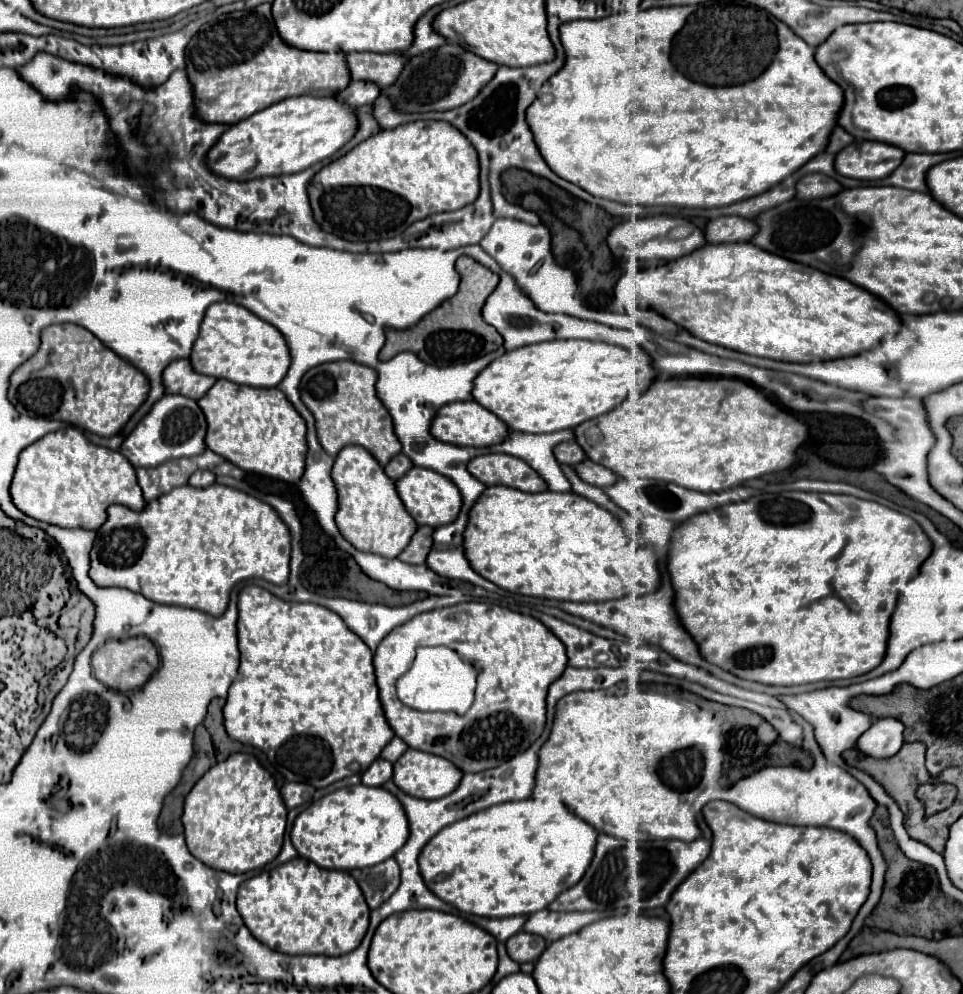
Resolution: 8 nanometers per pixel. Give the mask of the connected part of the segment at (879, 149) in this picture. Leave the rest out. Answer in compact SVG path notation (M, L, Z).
M855 140L835 158L835 170L841 176L857 180L887 178L905 158L901 148L875 140Z

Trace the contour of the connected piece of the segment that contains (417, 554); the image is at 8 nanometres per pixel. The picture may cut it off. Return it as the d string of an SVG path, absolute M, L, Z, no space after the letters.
M419 526L419 530L413 534L409 546L399 554L399 560L407 564L423 564L431 552L433 546L433 528Z

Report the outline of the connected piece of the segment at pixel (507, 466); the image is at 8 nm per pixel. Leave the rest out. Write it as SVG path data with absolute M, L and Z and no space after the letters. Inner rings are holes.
M483 454L469 462L467 470L485 486L511 486L523 492L547 490L545 480L523 460L509 454Z

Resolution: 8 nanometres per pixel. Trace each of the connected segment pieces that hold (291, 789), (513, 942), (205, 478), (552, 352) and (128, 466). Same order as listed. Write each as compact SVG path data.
M285 784L283 788L281 788L281 796L283 796L283 800L285 800L285 804L287 804L287 808L297 808L297 806L301 806L301 804L307 804L307 802L311 802L313 800L313 794L315 794L315 788L313 786L309 786L309 784Z
M519 932L507 940L507 952L519 964L537 962L537 958L543 954L545 948L547 948L547 942L541 936L535 936L529 932Z
M199 470L199 472L195 472L195 476L189 478L189 484L191 484L191 486L197 486L197 488L211 486L213 482L215 482L215 474L209 472L209 470Z
M551 340L505 352L493 360L475 378L473 398L515 432L547 434L611 412L629 396L631 386L643 394L655 376L643 348L633 352L607 342Z
M69 426L43 436L21 452L11 498L21 512L41 522L61 528L97 530L105 524L111 504L123 504L131 510L145 508L145 498L137 484L135 468L121 452L95 446L83 430Z

